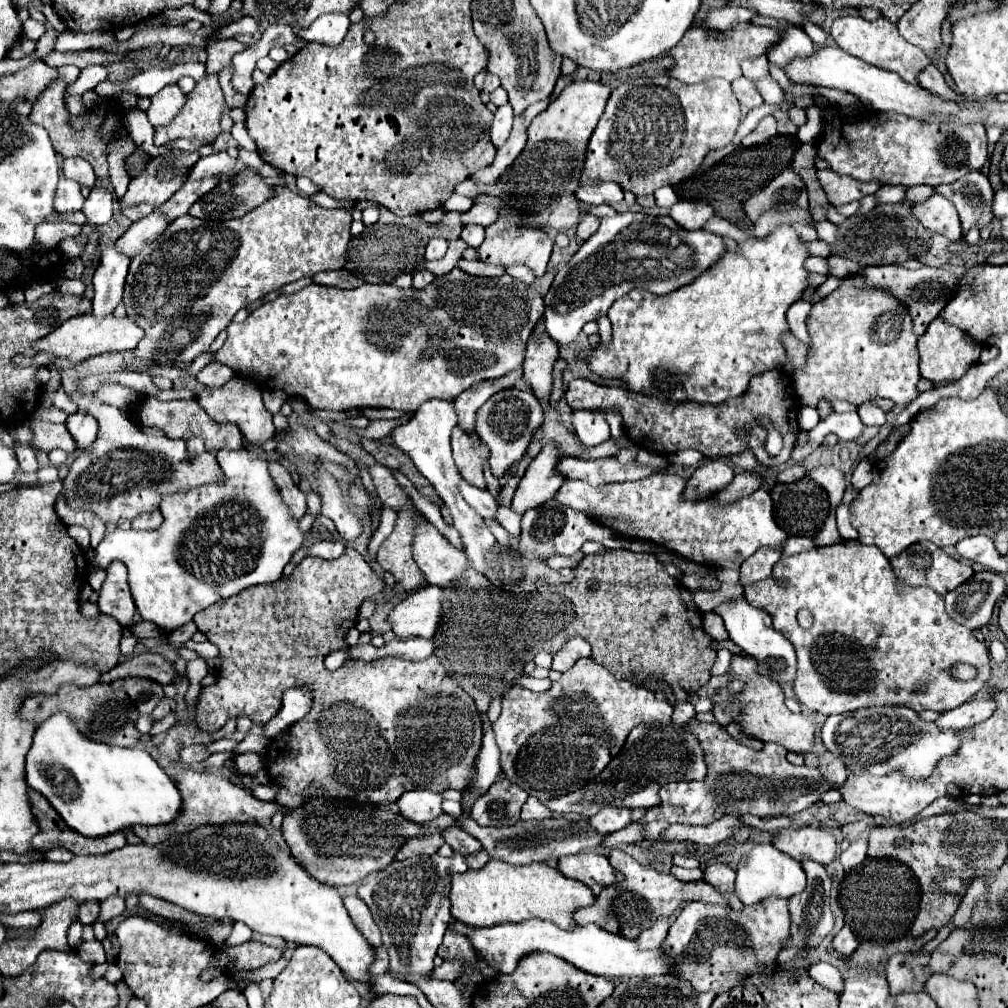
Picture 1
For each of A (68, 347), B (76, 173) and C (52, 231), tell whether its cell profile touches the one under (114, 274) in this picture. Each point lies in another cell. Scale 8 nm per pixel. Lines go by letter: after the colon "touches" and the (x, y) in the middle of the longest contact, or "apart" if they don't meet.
A: touches (100, 318)
B: apart
C: apart

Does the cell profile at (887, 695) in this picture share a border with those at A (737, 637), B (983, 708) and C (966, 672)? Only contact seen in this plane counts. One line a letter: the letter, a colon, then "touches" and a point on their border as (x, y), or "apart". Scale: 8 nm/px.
A: touches (779, 633)
B: touches (958, 705)
C: touches (967, 663)

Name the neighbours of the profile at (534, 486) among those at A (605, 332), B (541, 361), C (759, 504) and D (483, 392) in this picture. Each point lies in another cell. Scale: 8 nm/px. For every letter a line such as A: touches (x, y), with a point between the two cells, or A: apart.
A: apart
B: apart
C: touches (559, 488)
D: apart

